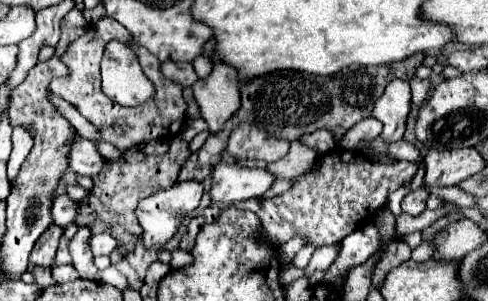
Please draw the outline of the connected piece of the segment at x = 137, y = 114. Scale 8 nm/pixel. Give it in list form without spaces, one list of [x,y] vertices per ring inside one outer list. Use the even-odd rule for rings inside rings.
[[[104,17],[98,23],[90,25],[82,37],[70,41],[68,49],[62,55],[62,63],[68,67],[68,75],[54,79],[50,89],[62,99],[66,99],[68,103],[72,103],[100,131],[102,141],[108,141],[122,151],[132,145],[150,141],[150,139],[168,139],[170,131],[172,131],[172,137],[176,137],[184,125],[184,113],[186,113],[186,103],[182,99],[182,87],[174,81],[168,81],[160,73],[160,61],[150,51],[135,44],[131,46],[138,57],[142,71],[156,85],[156,97],[152,101],[146,101],[140,107],[122,107],[122,105],[116,105],[112,99],[108,99],[102,93],[100,59],[104,55],[104,47],[108,39],[120,39],[121,42],[126,43],[131,42],[132,36],[126,27],[116,23],[112,17]]]

